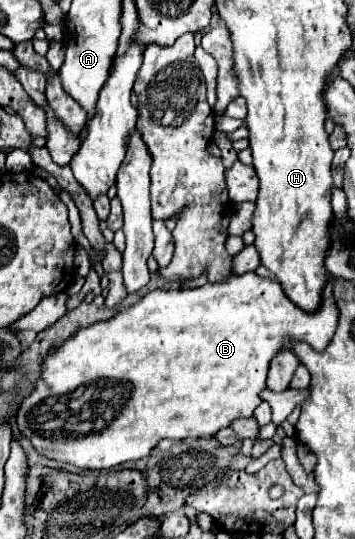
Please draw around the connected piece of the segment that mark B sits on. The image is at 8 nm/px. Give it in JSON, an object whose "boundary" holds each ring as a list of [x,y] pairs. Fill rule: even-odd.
{"boundary":[[[244,273],[240,277],[232,275],[226,281],[206,283],[202,287],[194,287],[194,289],[176,289],[176,291],[156,289],[156,291],[150,291],[148,295],[144,295],[140,303],[128,307],[126,311],[120,311],[116,317],[76,331],[58,351],[50,353],[46,357],[44,365],[42,365],[42,375],[36,381],[34,391],[30,393],[30,397],[26,397],[22,401],[22,405],[16,413],[16,421],[18,421],[18,427],[20,427],[22,435],[26,435],[32,441],[32,445],[38,453],[42,453],[50,459],[56,459],[56,461],[72,463],[80,469],[110,469],[110,467],[116,467],[116,465],[126,463],[126,461],[136,461],[136,459],[148,457],[150,451],[156,447],[156,443],[164,437],[168,437],[168,439],[186,439],[186,437],[216,435],[220,429],[230,427],[230,423],[234,423],[236,419],[250,417],[254,413],[254,409],[262,403],[260,393],[266,389],[266,377],[268,377],[270,361],[280,351],[292,349],[294,341],[302,341],[302,343],[312,345],[316,351],[324,351],[328,347],[336,327],[338,327],[338,307],[336,307],[334,295],[332,295],[332,281],[326,283],[326,287],[322,291],[320,307],[314,313],[302,311],[298,305],[294,305],[284,295],[278,281],[262,279],[256,273]]]}

